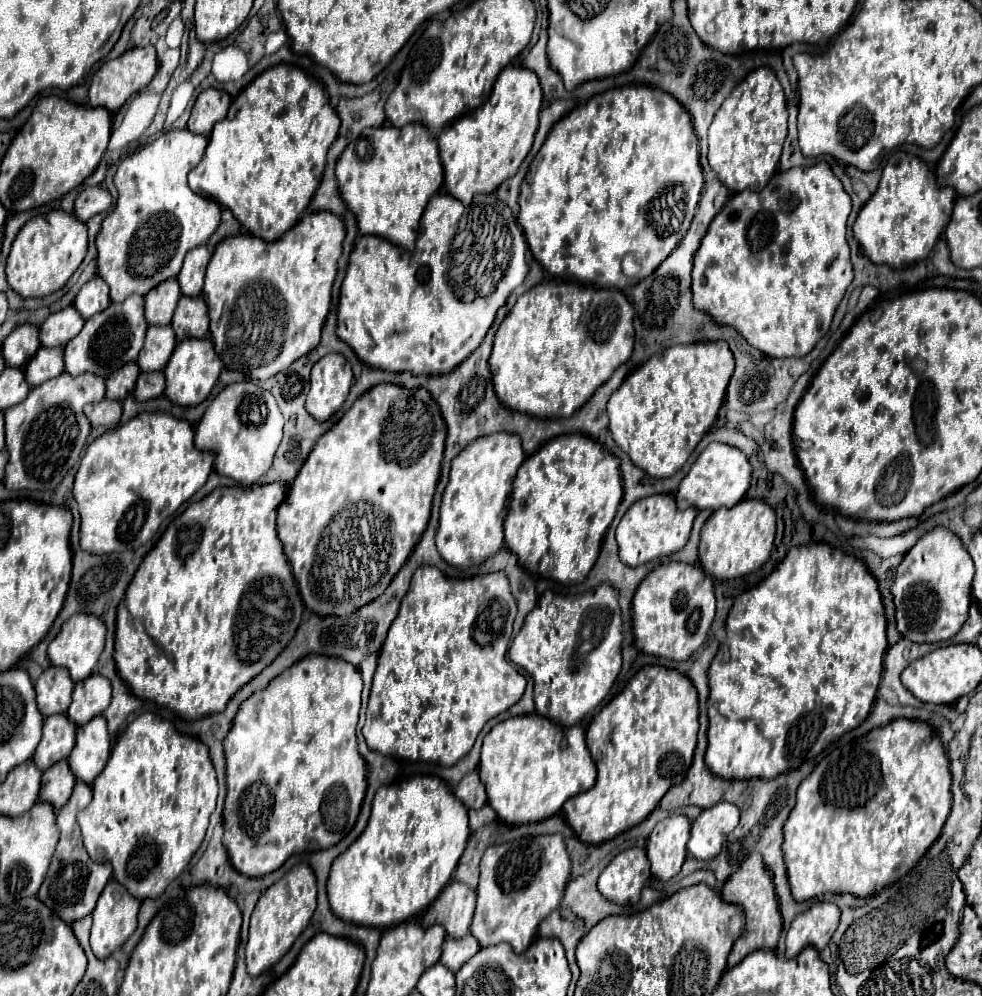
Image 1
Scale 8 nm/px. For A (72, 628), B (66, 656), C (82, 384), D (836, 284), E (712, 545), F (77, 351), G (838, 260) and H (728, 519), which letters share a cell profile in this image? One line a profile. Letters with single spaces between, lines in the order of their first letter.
A B
C
D G
E H
F

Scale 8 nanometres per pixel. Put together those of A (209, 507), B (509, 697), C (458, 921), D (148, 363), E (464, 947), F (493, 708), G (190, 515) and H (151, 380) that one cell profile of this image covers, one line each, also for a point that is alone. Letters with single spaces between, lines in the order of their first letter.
A G
B F
C
D
E
H

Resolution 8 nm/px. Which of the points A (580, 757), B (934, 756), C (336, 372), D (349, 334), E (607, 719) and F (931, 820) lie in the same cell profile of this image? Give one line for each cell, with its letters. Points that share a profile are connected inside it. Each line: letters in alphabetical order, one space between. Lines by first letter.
A
B F
C
D
E

